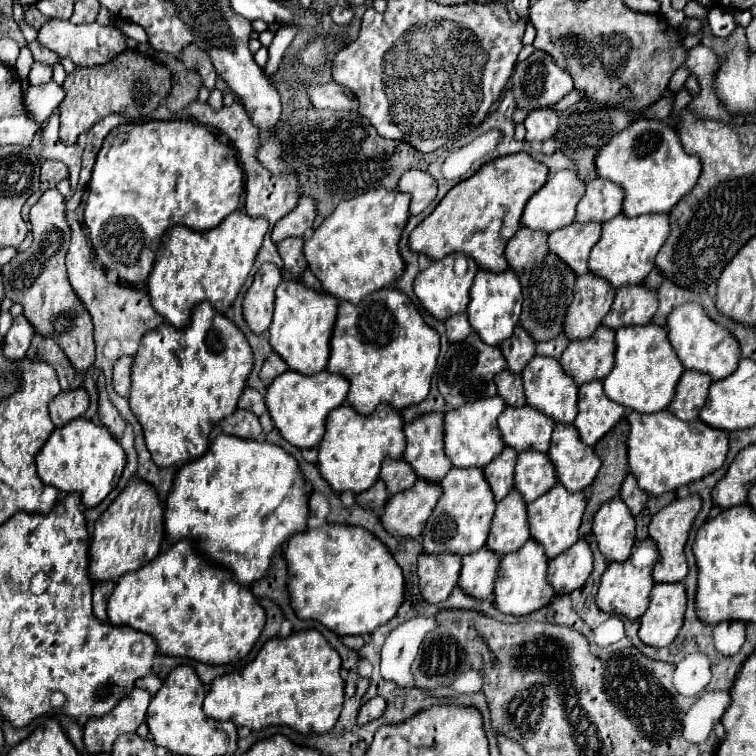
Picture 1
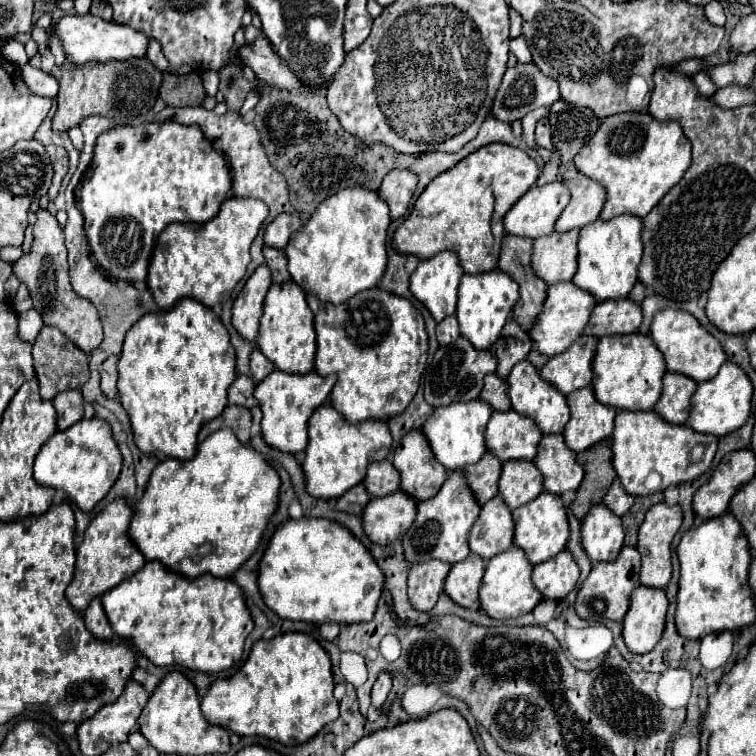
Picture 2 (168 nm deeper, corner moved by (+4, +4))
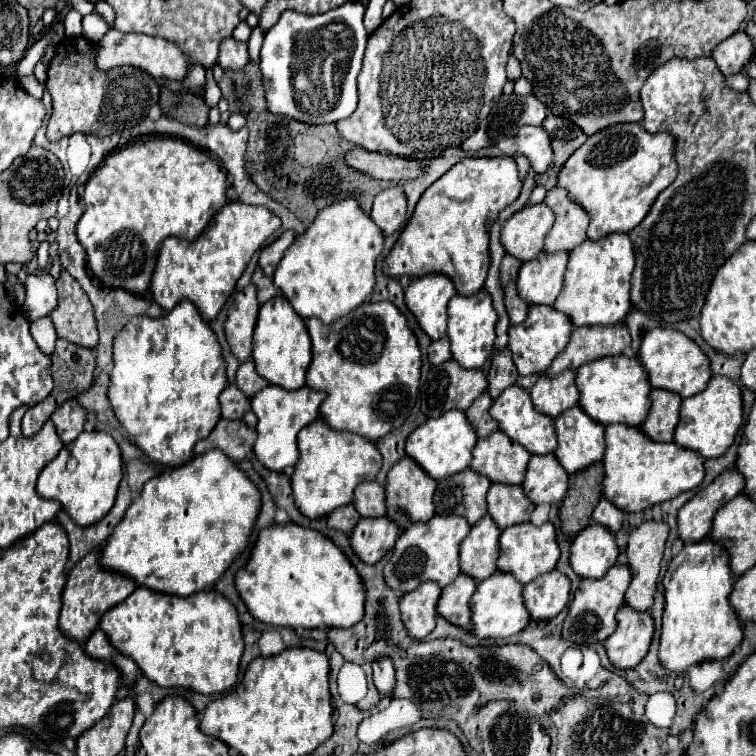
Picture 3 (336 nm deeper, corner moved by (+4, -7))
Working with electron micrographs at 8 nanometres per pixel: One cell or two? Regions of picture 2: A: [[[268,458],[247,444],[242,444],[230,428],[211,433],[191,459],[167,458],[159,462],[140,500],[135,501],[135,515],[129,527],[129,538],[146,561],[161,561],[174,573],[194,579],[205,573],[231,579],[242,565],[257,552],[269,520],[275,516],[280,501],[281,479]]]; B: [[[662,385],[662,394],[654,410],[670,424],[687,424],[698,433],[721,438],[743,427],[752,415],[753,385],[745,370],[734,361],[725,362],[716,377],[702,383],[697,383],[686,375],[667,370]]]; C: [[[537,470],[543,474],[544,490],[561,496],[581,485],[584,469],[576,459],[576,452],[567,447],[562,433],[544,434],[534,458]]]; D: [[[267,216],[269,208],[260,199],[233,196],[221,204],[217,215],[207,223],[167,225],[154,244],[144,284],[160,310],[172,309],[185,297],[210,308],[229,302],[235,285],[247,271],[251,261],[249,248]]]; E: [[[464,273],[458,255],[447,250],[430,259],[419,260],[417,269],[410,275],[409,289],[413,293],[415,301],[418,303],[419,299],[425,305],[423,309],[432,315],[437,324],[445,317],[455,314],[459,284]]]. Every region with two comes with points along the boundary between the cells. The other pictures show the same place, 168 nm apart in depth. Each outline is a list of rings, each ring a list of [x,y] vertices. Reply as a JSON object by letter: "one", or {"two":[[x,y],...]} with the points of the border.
{"A":"one","B":{"two":[[698,383],[690,399],[686,423]]},"C":"one","D":"one","E":"one"}

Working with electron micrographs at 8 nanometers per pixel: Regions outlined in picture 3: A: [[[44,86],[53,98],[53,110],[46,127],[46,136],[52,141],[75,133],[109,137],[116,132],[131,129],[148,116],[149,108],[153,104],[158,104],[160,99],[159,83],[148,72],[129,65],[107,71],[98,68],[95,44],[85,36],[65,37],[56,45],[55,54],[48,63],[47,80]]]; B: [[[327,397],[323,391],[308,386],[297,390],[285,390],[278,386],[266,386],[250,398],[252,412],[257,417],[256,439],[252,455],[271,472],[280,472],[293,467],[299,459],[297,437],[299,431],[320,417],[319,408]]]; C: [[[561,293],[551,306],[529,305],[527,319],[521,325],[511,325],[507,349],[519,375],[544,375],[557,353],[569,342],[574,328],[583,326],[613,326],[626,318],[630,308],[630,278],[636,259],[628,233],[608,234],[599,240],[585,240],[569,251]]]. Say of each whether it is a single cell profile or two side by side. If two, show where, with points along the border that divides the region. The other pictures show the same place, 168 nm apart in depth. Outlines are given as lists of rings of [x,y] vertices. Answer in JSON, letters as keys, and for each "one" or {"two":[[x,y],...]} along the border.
{"A":"one","B":"one","C":{"two":[[552,304],[555,309],[562,311],[568,317],[574,327]]}}

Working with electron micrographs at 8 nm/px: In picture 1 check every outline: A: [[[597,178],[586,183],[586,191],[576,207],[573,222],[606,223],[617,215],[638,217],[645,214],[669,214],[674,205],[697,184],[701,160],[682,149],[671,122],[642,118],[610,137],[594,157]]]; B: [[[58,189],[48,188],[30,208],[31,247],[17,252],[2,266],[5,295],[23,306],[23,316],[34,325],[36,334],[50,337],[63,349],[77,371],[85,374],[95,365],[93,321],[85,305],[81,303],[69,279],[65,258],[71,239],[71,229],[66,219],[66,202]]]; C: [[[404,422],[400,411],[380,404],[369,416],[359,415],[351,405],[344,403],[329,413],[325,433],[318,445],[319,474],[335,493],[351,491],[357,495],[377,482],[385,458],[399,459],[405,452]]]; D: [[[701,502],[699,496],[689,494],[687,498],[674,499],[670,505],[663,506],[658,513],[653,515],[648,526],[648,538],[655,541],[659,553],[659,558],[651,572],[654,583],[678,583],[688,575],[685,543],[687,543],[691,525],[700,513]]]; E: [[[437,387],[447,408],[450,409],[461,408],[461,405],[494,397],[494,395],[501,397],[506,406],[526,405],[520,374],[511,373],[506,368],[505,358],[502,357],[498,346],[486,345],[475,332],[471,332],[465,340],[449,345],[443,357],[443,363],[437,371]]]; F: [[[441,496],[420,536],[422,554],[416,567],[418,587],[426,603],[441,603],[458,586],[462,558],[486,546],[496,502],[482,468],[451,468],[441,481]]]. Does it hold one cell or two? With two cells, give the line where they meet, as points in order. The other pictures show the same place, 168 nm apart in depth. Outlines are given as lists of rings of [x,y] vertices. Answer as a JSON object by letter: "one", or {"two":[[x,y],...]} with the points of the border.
{"A":{"two":[[598,176],[621,187],[623,193],[622,213]]},"B":"one","C":"one","D":"one","E":{"two":[[505,368],[493,378],[497,394]]},"F":{"two":[[422,553],[431,554],[448,551],[461,558]]}}

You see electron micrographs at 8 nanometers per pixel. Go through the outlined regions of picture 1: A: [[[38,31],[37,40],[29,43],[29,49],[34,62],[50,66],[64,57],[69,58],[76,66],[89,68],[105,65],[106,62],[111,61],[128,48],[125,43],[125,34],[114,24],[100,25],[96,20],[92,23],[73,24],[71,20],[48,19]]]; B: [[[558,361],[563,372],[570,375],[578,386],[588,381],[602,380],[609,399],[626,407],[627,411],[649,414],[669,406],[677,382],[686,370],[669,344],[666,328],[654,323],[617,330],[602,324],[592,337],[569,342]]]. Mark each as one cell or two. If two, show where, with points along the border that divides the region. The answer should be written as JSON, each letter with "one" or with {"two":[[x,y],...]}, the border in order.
{"A":{"two":[[37,40],[39,39],[60,58]]},"B":{"two":[[615,330],[613,364],[607,374],[601,379]]}}

